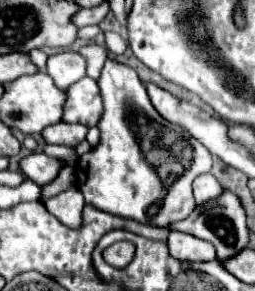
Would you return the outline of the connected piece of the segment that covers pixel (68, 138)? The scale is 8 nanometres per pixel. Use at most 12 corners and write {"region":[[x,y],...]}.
{"region":[[58,122],[42,132],[48,144],[78,146],[88,126]]}

